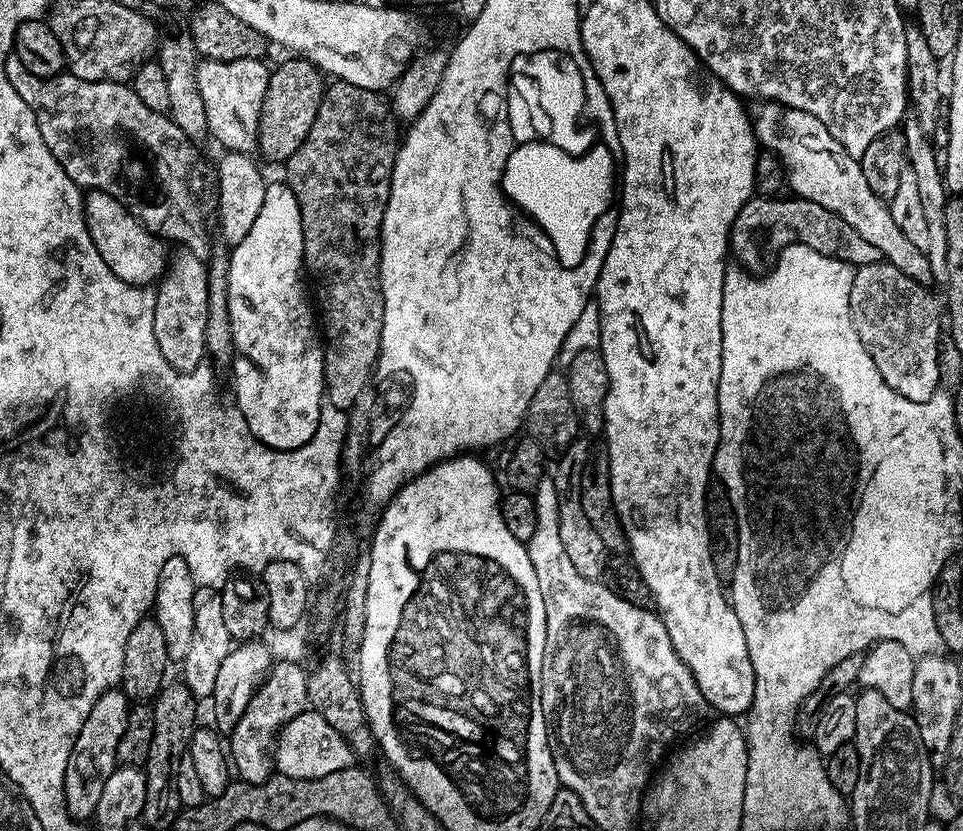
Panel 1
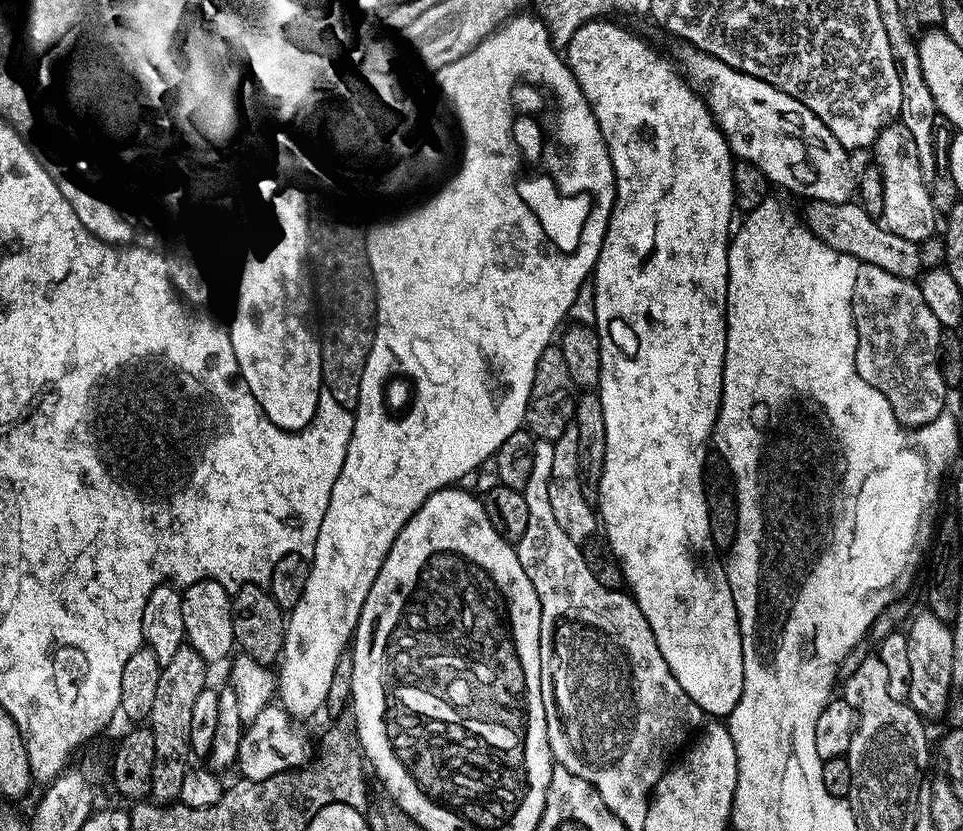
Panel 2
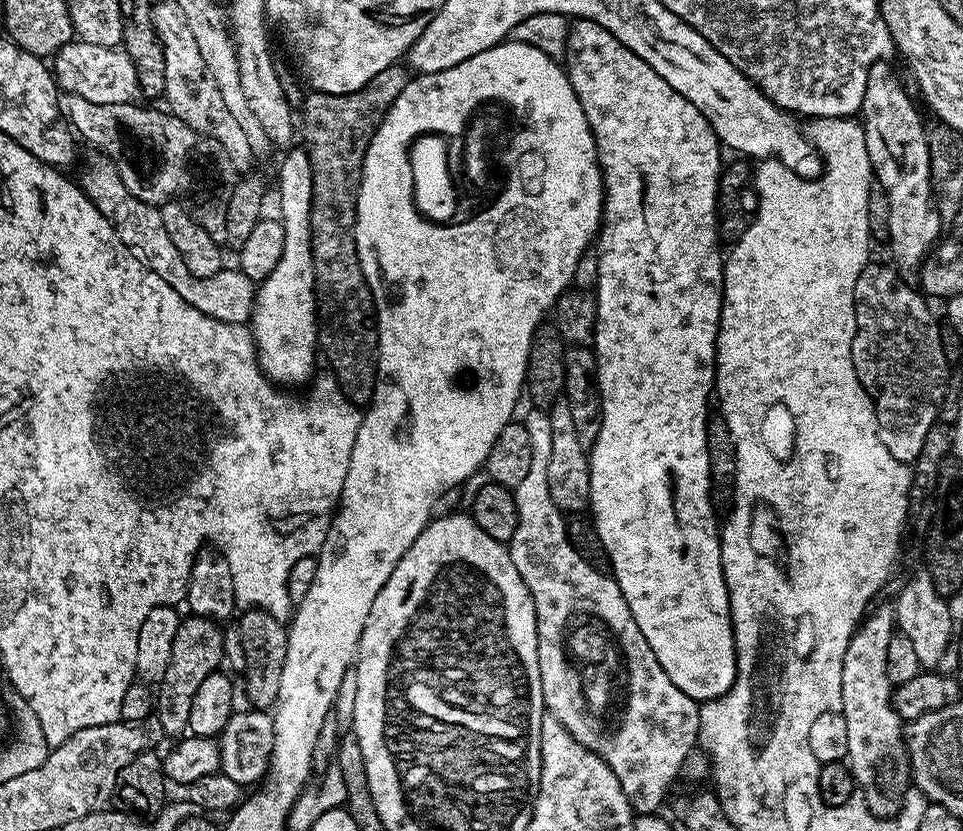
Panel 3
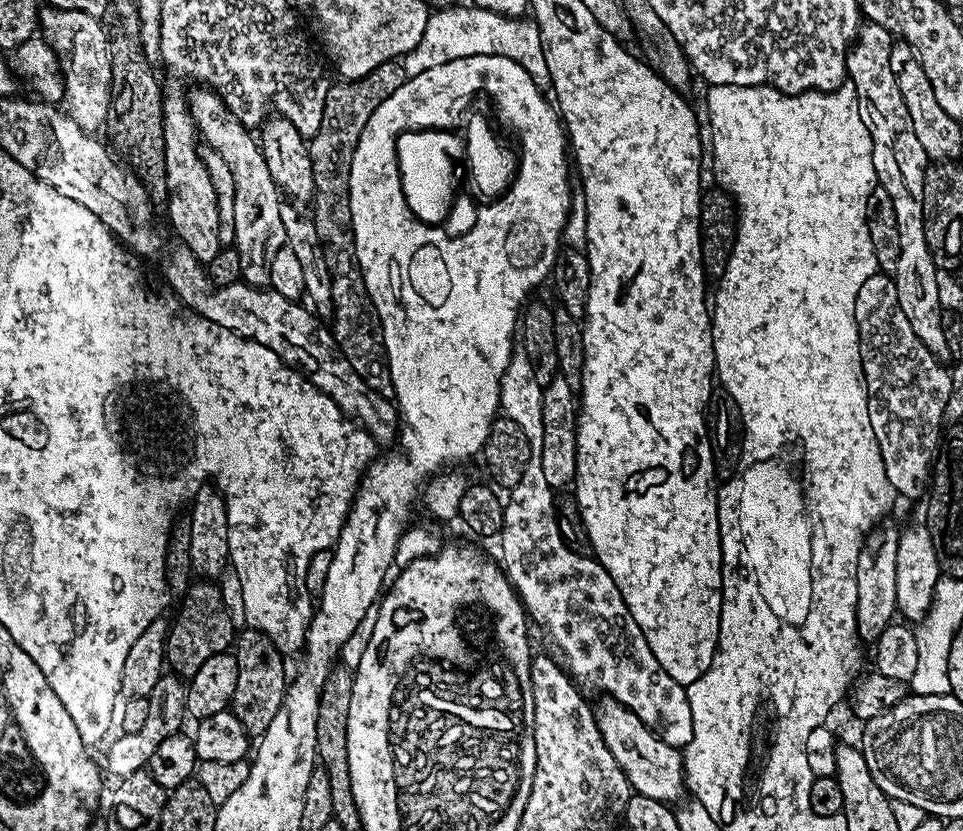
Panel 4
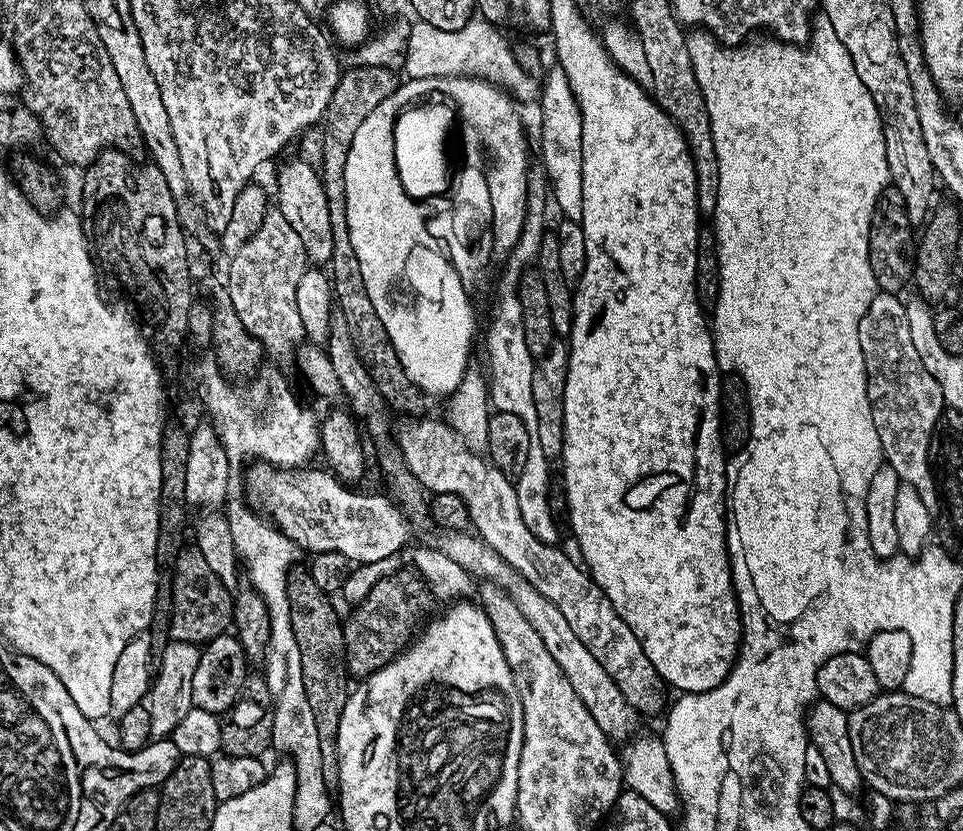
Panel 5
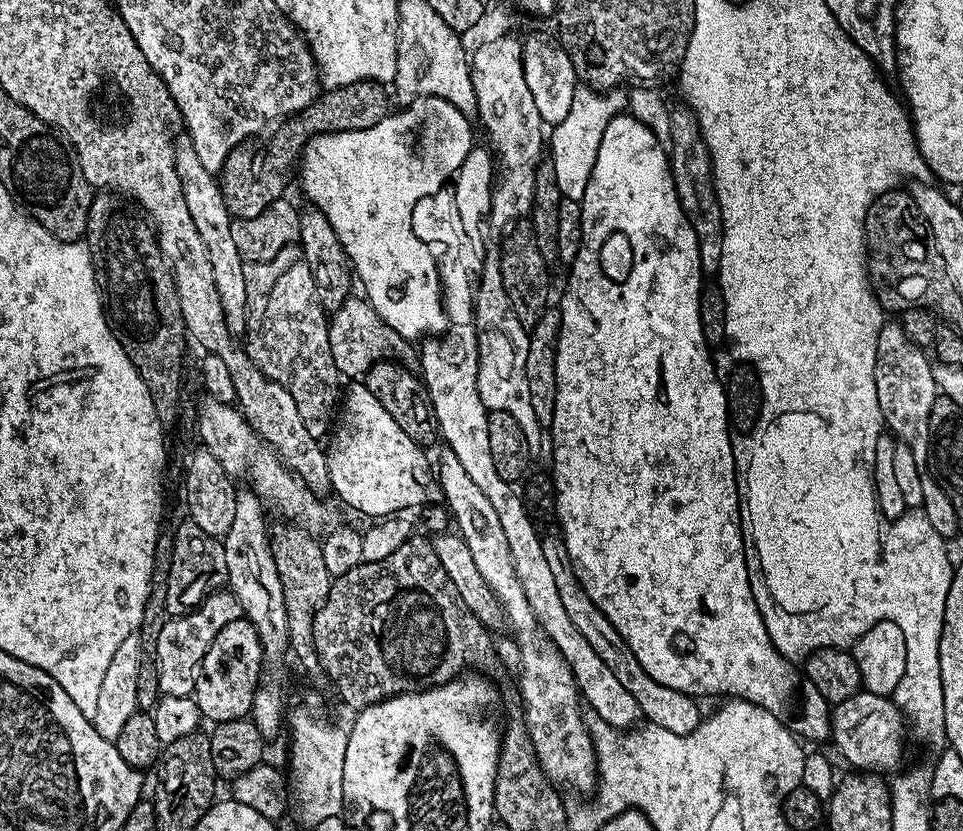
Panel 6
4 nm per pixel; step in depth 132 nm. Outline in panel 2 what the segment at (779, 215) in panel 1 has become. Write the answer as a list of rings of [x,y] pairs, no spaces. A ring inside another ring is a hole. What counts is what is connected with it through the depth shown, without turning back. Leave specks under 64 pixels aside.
[[[808,200],[806,206],[808,206],[806,223],[819,240],[826,242],[826,246],[842,254],[850,254],[861,264],[882,266],[886,274],[900,276],[903,280],[912,280],[917,275],[916,256],[912,253],[913,241],[902,238],[891,232],[889,228],[881,226],[873,216],[866,214],[866,210],[859,202],[831,204],[821,200]]]

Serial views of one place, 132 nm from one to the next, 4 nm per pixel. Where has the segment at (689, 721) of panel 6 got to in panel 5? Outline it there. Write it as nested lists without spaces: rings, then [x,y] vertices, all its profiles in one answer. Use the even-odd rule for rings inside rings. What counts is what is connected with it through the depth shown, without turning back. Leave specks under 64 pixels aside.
[[[401,417],[399,419],[401,421],[399,424],[397,421],[394,428],[396,442],[403,452],[405,463],[412,474],[416,476],[422,488],[432,494],[458,494],[465,502],[467,509],[470,510],[472,528],[478,537],[484,540],[520,576],[526,578],[544,598],[554,602],[554,606],[558,607],[558,610],[565,615],[566,622],[570,623],[574,634],[578,634],[578,638],[582,638],[582,646],[586,646],[590,650],[590,654],[594,654],[594,658],[598,658],[598,662],[602,662],[602,670],[606,670],[606,674],[610,674],[610,678],[614,678],[614,682],[618,686],[618,690],[622,691],[626,702],[629,702],[630,706],[641,715],[656,714],[660,711],[663,713],[666,708],[663,692],[665,689],[662,687],[660,675],[657,674],[655,666],[650,662],[644,644],[638,642],[638,638],[634,638],[634,630],[630,630],[630,626],[626,626],[626,622],[622,622],[622,618],[618,614],[618,610],[614,610],[610,598],[606,598],[604,591],[596,585],[592,577],[577,561],[575,563],[564,551],[556,548],[557,545],[538,539],[529,530],[521,516],[516,486],[511,477],[502,474],[481,453],[472,451],[466,445],[465,438],[456,433],[448,423],[441,419],[438,421],[426,417]]]

